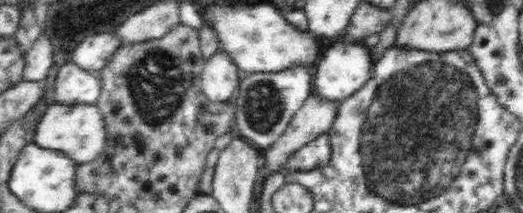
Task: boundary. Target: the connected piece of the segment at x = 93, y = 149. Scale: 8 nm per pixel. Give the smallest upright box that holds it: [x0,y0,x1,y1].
[32,104,106,165]

